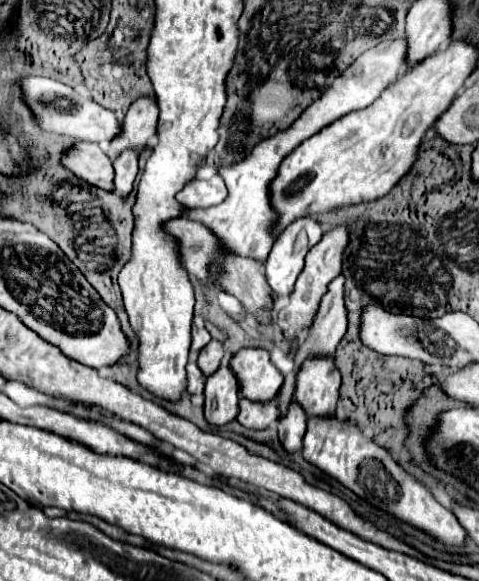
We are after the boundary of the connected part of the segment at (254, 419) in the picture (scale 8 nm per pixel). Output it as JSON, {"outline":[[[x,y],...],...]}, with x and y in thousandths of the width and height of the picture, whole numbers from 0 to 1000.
{"outline":[[[505,683],[493,721],[518,738],[555,738],[580,725],[580,690],[568,687],[564,694],[530,694]]]}

